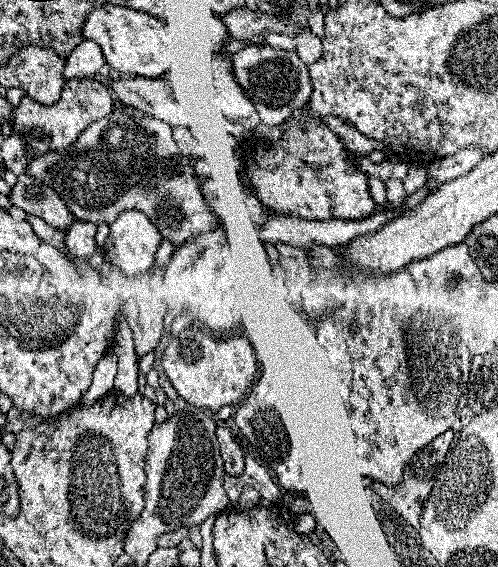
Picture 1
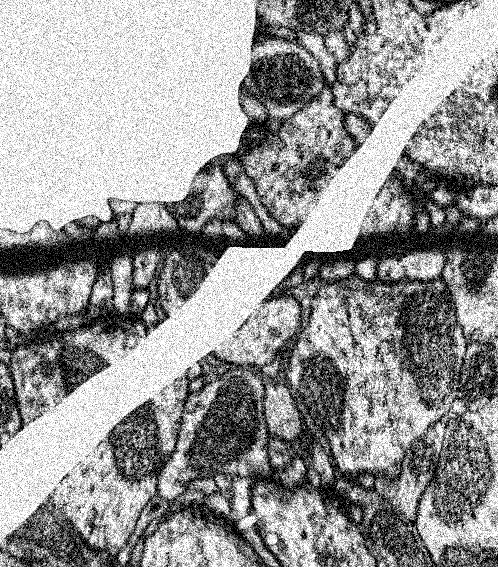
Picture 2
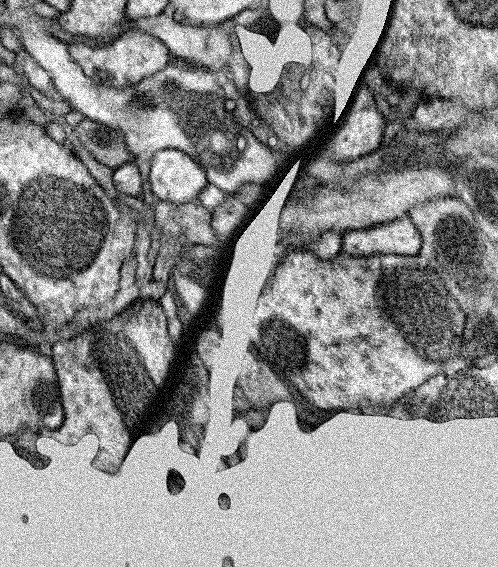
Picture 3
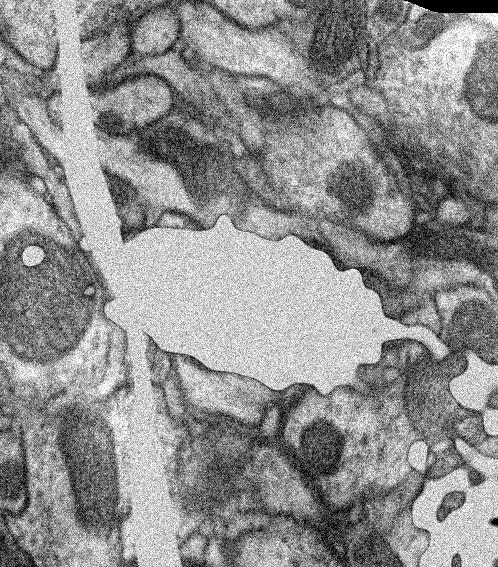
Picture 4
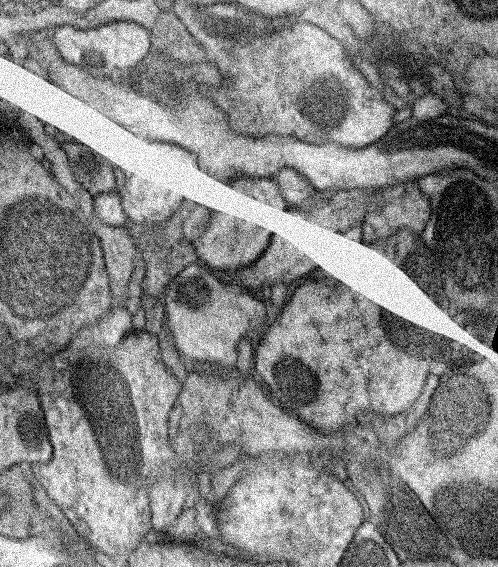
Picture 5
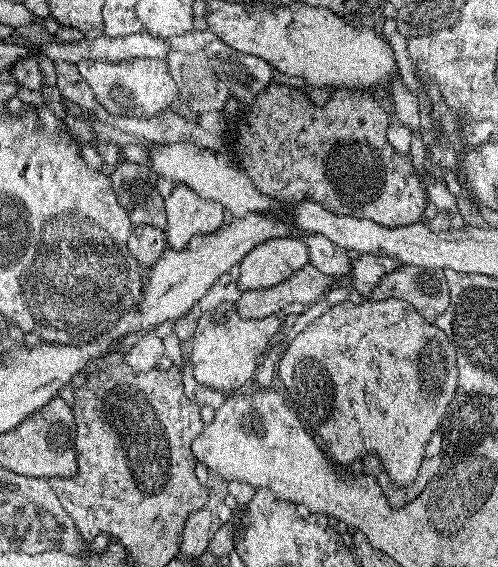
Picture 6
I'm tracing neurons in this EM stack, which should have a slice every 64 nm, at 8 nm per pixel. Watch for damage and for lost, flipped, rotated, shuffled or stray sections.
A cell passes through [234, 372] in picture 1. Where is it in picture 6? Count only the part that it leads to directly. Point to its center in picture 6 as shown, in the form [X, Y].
[223, 352]

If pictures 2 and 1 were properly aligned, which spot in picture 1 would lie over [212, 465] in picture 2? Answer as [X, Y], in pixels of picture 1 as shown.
[181, 519]

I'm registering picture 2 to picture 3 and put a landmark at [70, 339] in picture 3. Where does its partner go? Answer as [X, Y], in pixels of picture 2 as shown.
[32, 343]

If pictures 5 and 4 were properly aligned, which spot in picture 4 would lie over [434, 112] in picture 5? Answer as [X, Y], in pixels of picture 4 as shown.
[457, 220]

